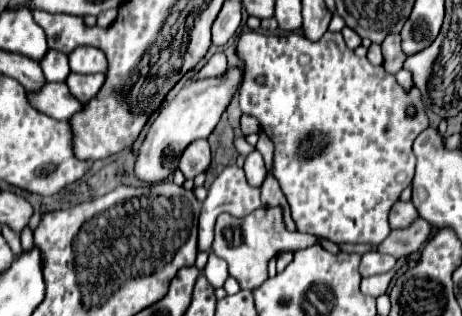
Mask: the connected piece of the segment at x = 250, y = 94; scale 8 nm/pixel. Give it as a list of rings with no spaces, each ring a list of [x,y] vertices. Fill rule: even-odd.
[[[246,32],[240,36],[238,40],[238,58],[244,64],[244,80],[240,86],[240,108],[244,114],[254,116],[262,130],[266,132],[266,136],[272,140],[274,144],[274,176],[278,178],[288,202],[290,202],[290,210],[292,210],[292,218],[298,226],[300,232],[304,234],[312,234],[312,236],[324,236],[336,244],[340,242],[350,242],[350,244],[370,244],[370,246],[378,246],[388,234],[390,234],[390,226],[388,226],[388,212],[392,208],[392,204],[400,198],[402,190],[412,182],[414,178],[414,164],[416,158],[412,154],[412,142],[414,138],[428,128],[428,116],[424,112],[420,94],[416,88],[412,88],[410,92],[406,92],[404,88],[400,88],[400,84],[396,82],[394,76],[390,76],[382,66],[372,66],[368,62],[368,58],[358,58],[346,44],[342,34],[334,34],[334,32],[326,32],[318,42],[310,42],[306,36],[302,36],[300,32],[294,34],[286,34],[286,36],[274,36],[274,34],[260,34],[260,32]],[[264,76],[266,84],[260,86],[256,84],[256,78]],[[408,106],[416,106],[418,114],[414,118],[406,116],[406,108]]]

